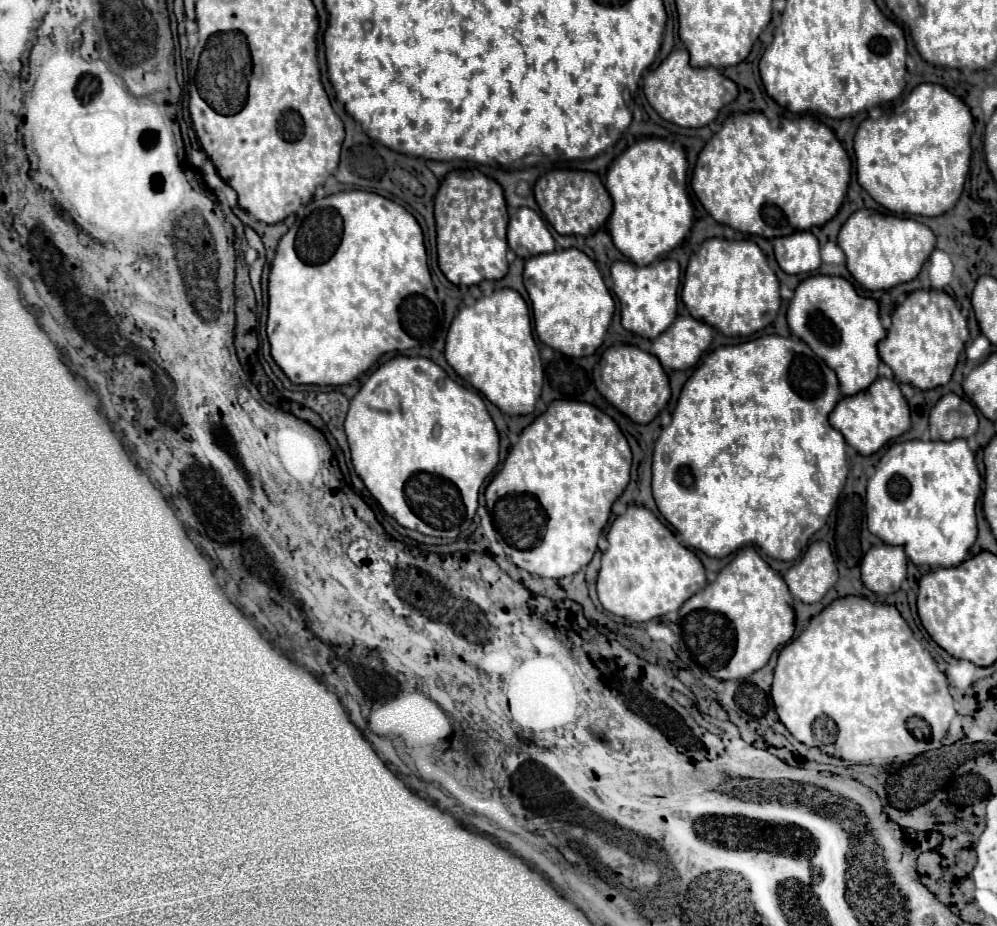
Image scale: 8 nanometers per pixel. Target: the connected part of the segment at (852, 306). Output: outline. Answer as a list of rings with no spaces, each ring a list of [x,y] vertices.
[[[810,276],[796,288],[786,320],[790,330],[836,372],[844,396],[866,390],[878,378],[880,356],[876,346],[886,336],[886,330],[880,324],[876,300],[858,296],[848,280],[840,276]]]

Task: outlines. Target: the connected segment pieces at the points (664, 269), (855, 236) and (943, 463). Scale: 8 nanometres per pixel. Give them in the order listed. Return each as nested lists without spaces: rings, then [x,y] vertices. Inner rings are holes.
[[[656,260],[650,266],[632,266],[632,262],[614,262],[611,269],[612,292],[620,300],[622,326],[642,338],[660,336],[676,318],[680,266],[676,260]]]
[[[862,208],[856,210],[838,232],[838,246],[846,254],[846,268],[852,278],[870,292],[890,290],[910,282],[922,270],[936,244],[932,230],[912,218],[898,218]]]
[[[956,438],[952,444],[932,440],[892,444],[866,486],[868,530],[886,544],[904,546],[916,566],[958,566],[978,536],[976,503],[981,483],[975,454],[964,438]]]

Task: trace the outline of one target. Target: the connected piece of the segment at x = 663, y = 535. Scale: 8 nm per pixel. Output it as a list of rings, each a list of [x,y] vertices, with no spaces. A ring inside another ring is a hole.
[[[628,506],[628,510],[612,522],[606,538],[608,550],[602,554],[602,568],[596,580],[596,592],[604,610],[616,616],[628,618],[632,622],[648,622],[668,612],[678,612],[692,594],[700,592],[708,584],[704,566],[698,556],[690,548],[684,548],[674,538],[674,534],[644,506]]]

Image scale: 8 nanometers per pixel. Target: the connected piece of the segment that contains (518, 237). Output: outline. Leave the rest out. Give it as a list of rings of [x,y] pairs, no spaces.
[[[518,208],[508,222],[508,246],[520,258],[532,258],[554,250],[554,238],[542,218],[530,208]]]

